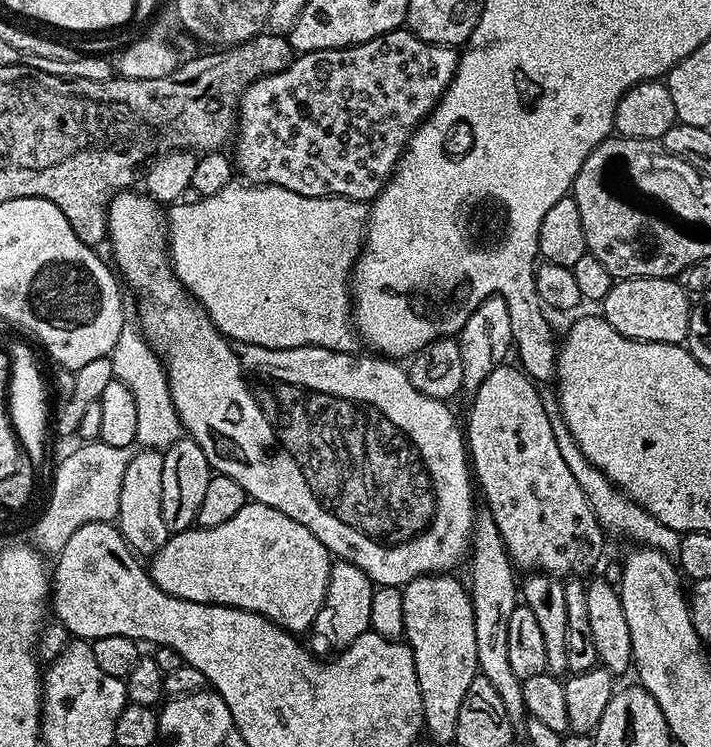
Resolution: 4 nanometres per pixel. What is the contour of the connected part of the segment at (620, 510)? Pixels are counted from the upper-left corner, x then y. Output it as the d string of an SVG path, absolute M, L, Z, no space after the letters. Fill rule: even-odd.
M541 387L540 397L542 398L542 406L550 418L554 438L558 442L558 451L562 453L562 459L565 460L567 468L570 469L570 474L574 474L578 486L582 486L582 494L586 494L586 502L590 502L590 510L594 510L594 514L605 533L609 537L629 536L630 539L636 540L632 542L637 545L657 548L662 554L673 558L679 557L681 533L670 530L670 526L658 522L658 518L654 518L654 514L650 514L645 508L634 503L625 492L620 491L615 484L610 482L610 478L606 478L606 474L602 474L602 470L598 470L588 461L586 454L582 454L582 450L574 442L567 422L560 415L558 398L551 387Z

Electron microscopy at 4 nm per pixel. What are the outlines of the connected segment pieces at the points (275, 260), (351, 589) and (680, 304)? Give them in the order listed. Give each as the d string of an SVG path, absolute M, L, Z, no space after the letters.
M233 182L227 184L218 194L202 196L193 204L175 203L167 209L166 227L168 230L168 247L170 263L185 289L194 297L195 303L201 304L214 326L223 336L230 340L246 342L254 346L267 348L297 348L298 346L318 346L335 352L356 352L358 333L352 318L352 294L350 281L356 260L360 256L366 239L366 221L370 211L367 203L359 200L348 200L344 196L303 196L294 194L294 190L286 190L273 184L257 184Z
M336 560L330 570L330 582L326 586L326 598L318 610L316 620L310 629L310 648L317 657L328 658L354 642L364 632L371 629L371 606L374 599L372 580L358 566L345 560Z
M639 276L629 280L616 280L610 294L602 301L602 315L618 334L642 342L684 344L688 338L690 314L689 293L675 279L662 276Z

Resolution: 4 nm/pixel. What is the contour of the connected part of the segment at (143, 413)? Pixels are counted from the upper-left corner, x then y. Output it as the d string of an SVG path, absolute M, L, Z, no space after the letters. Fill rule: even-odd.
M125 326L122 334L118 334L118 342L110 357L111 375L121 380L134 394L134 406L138 409L138 434L136 444L140 448L169 448L176 440L181 439L182 425L176 408L172 404L172 395L168 385L168 373L161 357L148 346L144 333L136 326Z

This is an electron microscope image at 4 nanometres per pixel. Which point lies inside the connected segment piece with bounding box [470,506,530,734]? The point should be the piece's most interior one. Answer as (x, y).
(494, 590)

